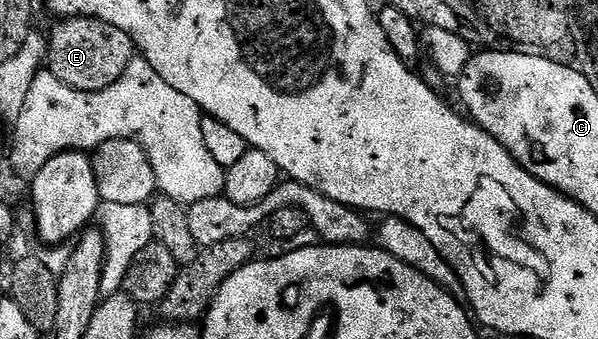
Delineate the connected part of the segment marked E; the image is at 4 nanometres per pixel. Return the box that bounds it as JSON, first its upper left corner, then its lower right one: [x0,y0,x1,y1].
[47,16,137,92]

